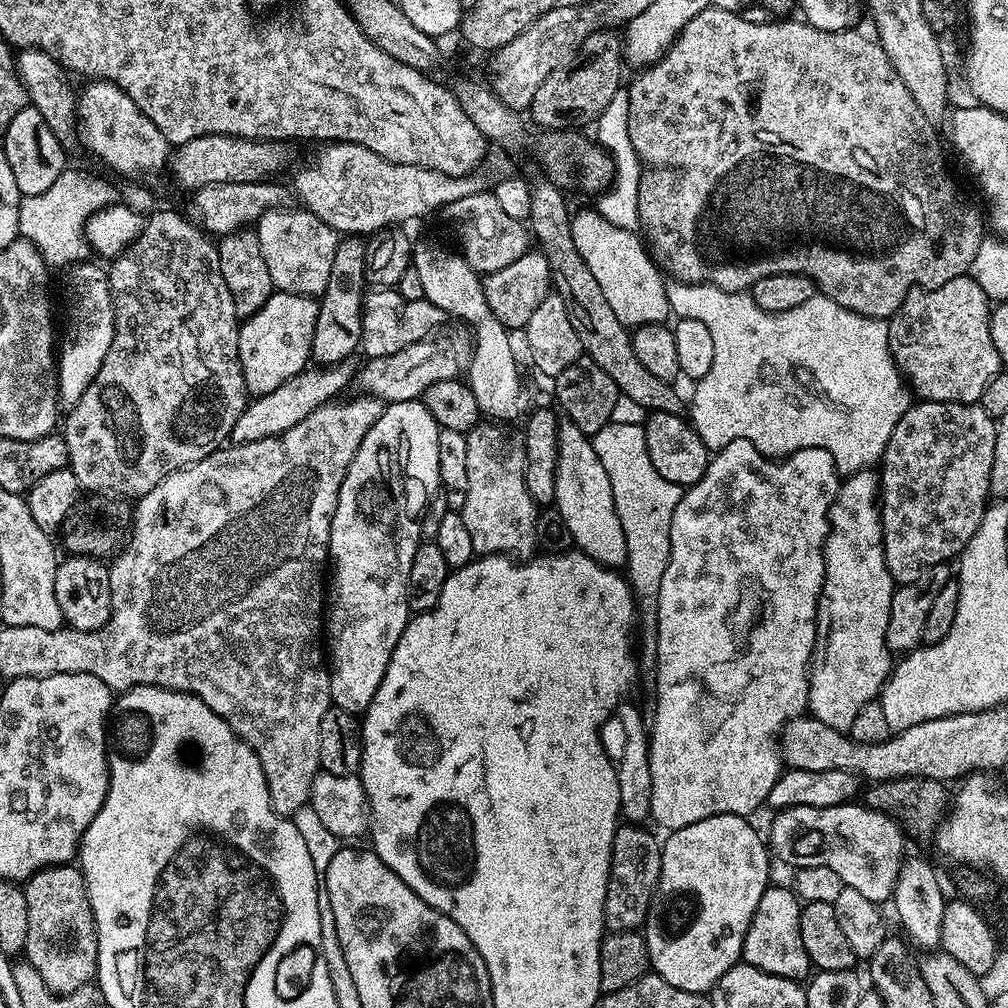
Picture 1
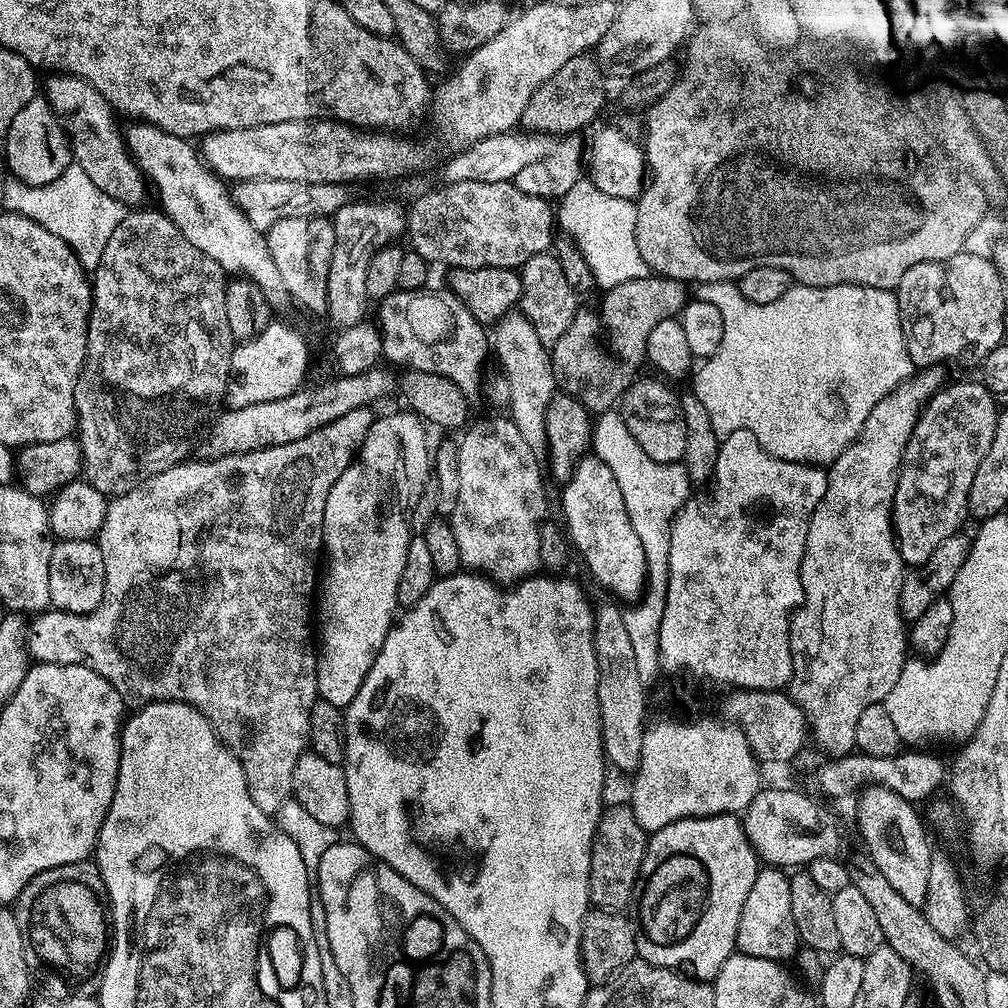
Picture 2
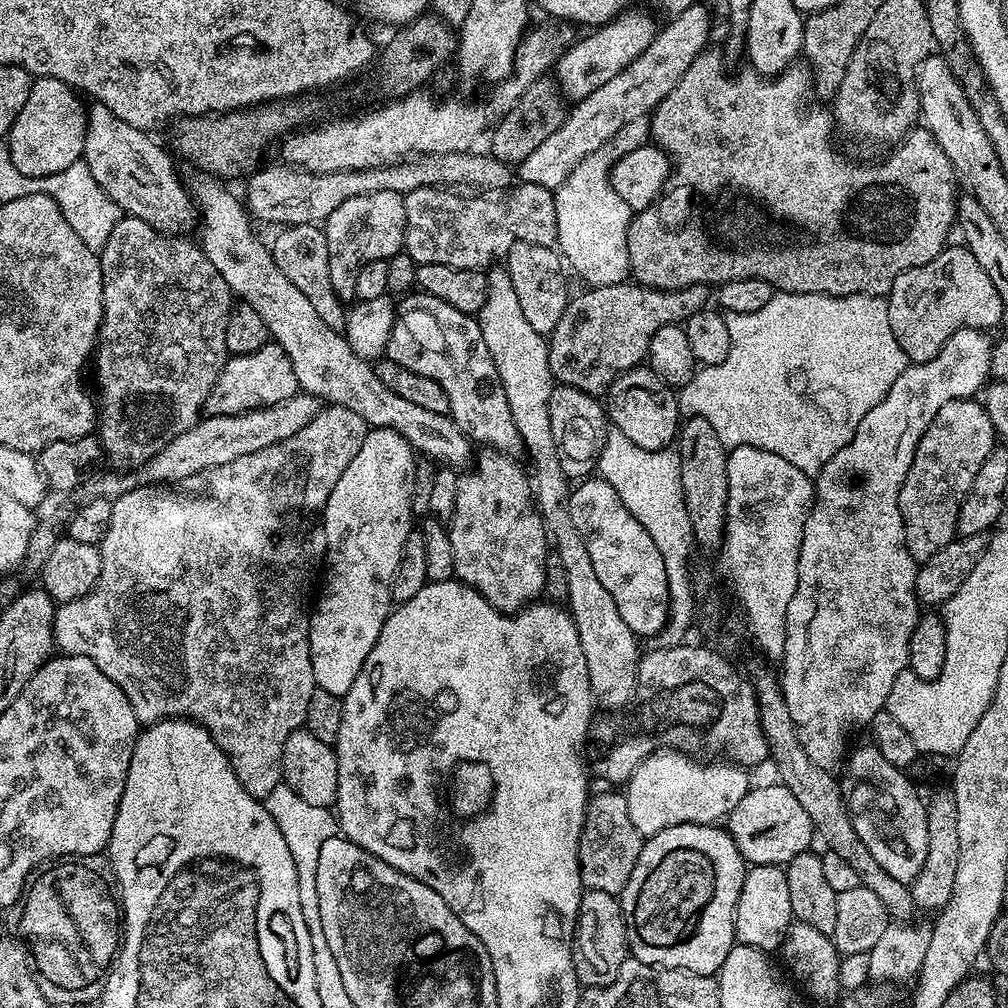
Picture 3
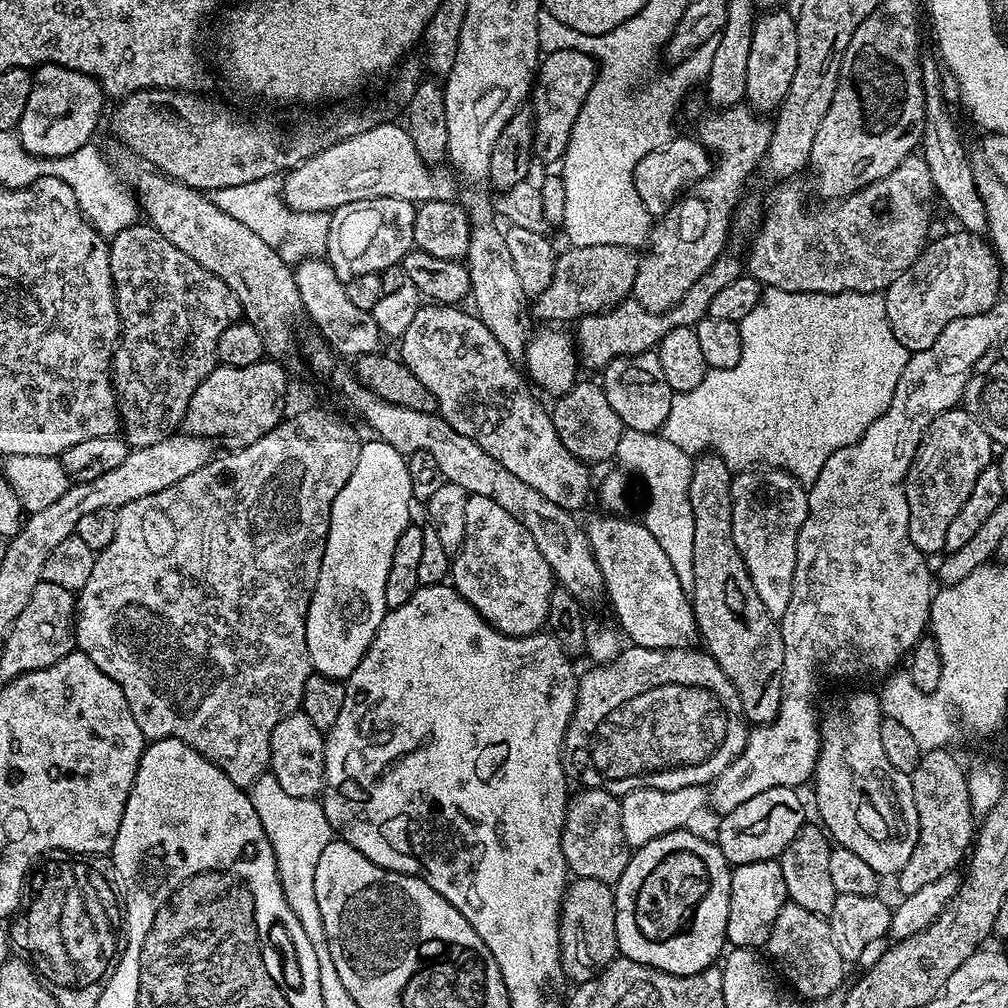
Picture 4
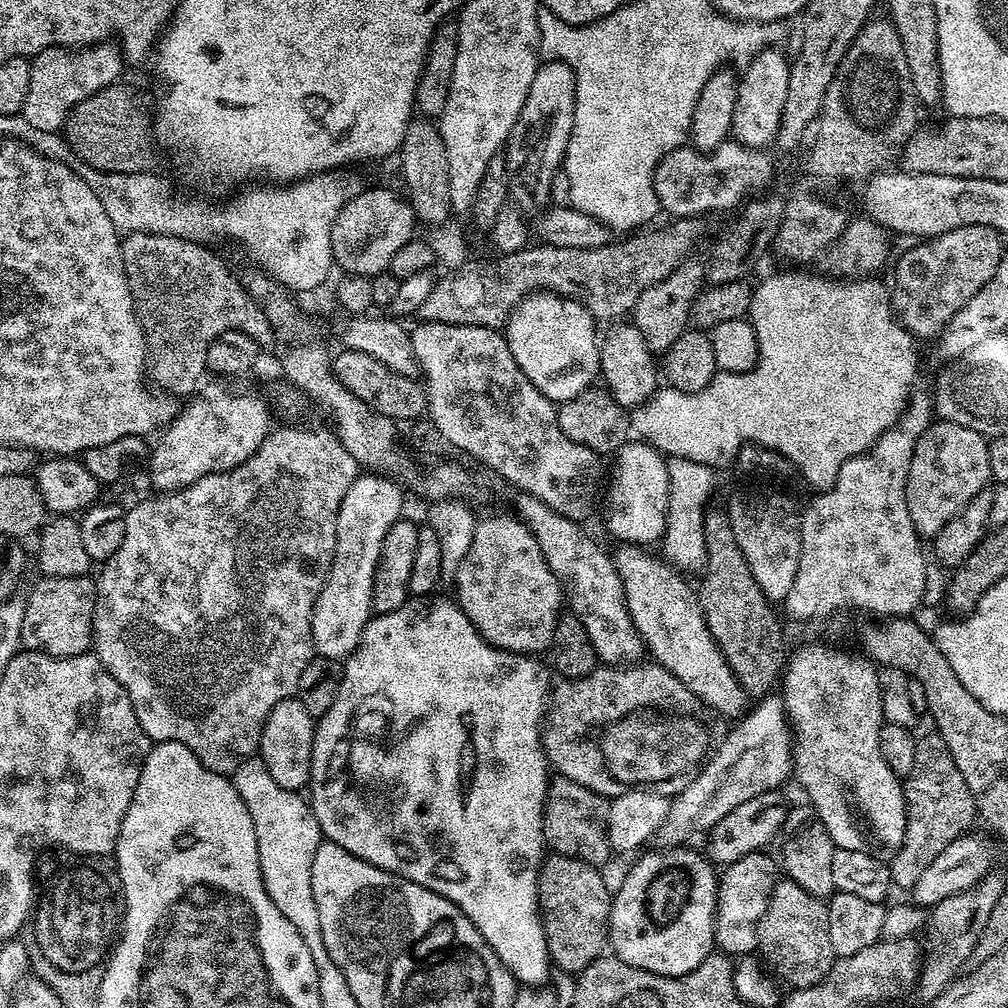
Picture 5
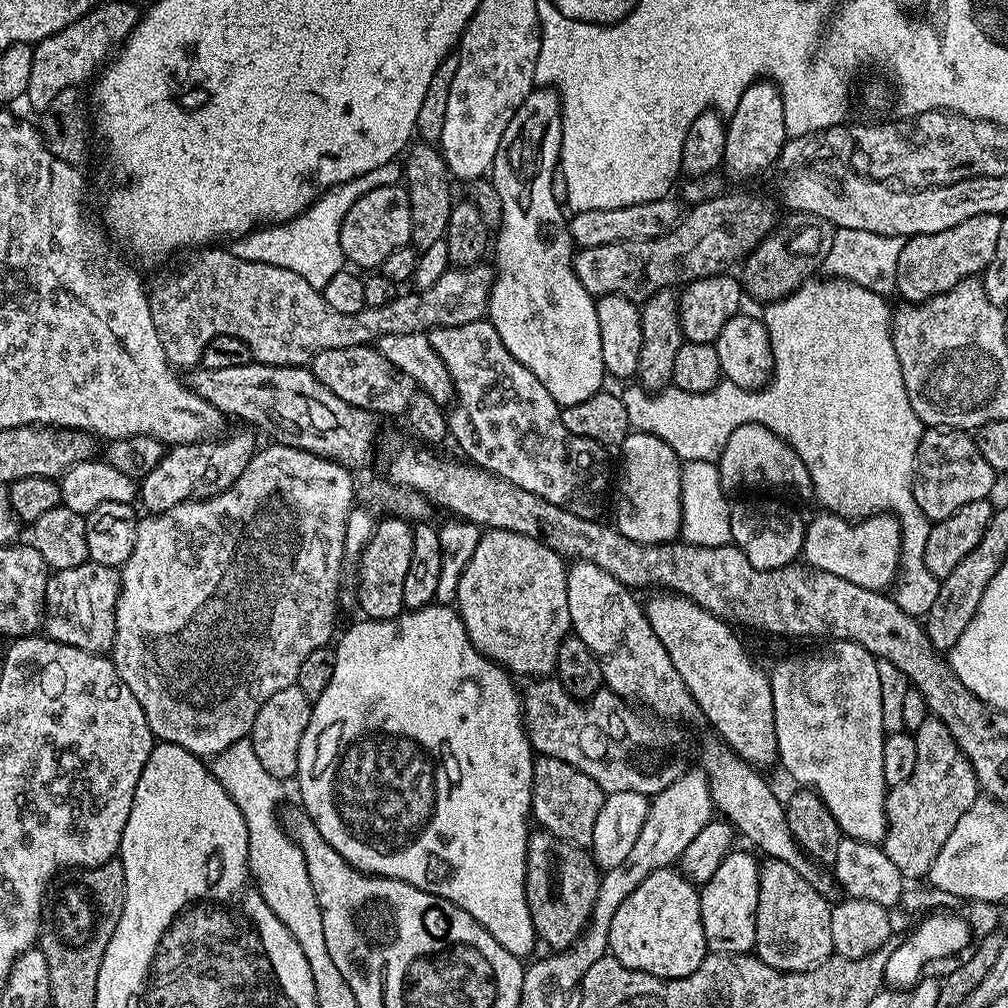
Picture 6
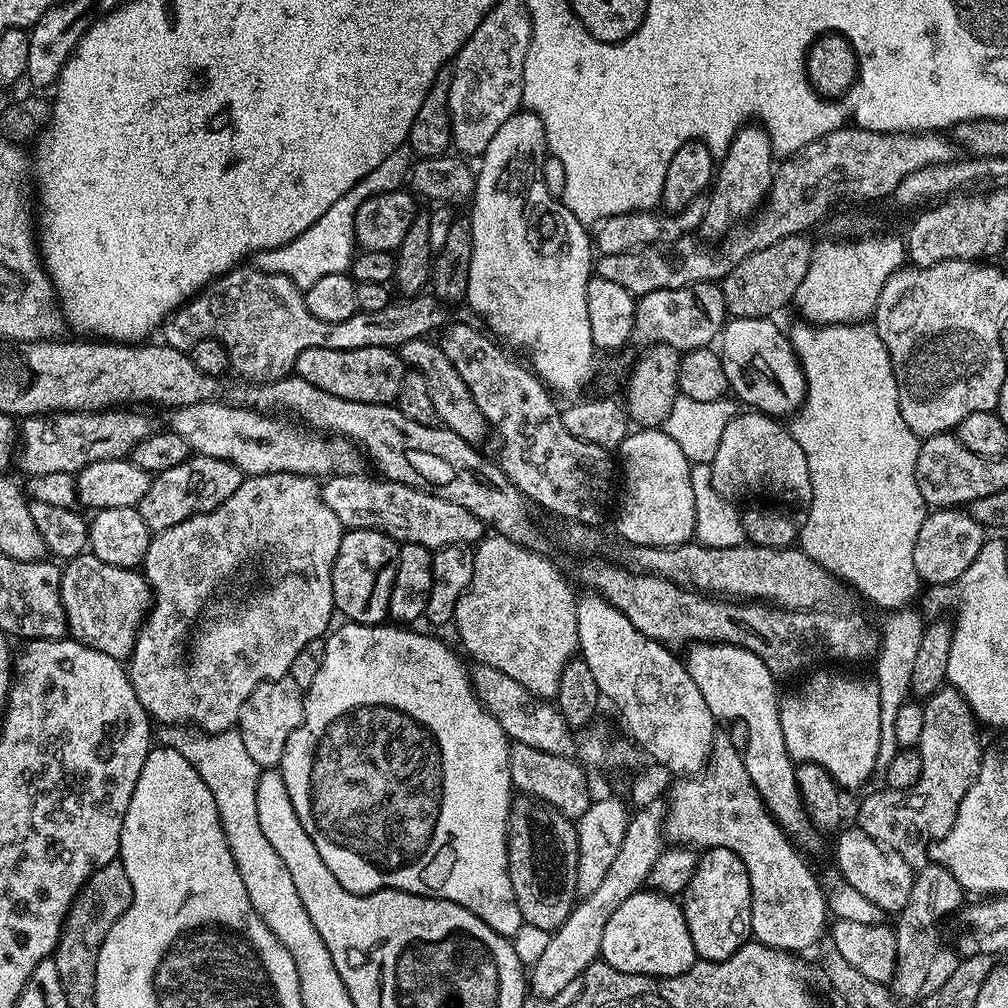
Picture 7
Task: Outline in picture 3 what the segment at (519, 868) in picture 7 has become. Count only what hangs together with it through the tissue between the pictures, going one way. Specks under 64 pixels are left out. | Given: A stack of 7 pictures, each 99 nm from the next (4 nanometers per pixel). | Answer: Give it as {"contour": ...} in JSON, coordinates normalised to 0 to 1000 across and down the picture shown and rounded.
{"contour":[[[582,883],[575,890],[575,905],[571,908],[571,927],[569,930],[569,955],[571,970],[576,977],[596,980],[617,962],[617,954],[625,951],[623,942],[623,924],[619,914],[619,904],[615,902],[614,892],[597,883]]]}

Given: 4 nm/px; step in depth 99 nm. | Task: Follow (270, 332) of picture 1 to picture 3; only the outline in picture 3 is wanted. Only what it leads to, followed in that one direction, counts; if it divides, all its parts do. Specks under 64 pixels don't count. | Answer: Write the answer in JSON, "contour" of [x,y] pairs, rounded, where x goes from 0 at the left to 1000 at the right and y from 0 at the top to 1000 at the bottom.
{"contour":[[[273,339],[260,342],[252,351],[227,352],[222,365],[212,379],[212,387],[202,400],[202,413],[227,413],[237,409],[247,409],[253,405],[267,405],[284,395],[295,392],[296,375],[292,375],[292,363],[284,355],[284,347]]]}

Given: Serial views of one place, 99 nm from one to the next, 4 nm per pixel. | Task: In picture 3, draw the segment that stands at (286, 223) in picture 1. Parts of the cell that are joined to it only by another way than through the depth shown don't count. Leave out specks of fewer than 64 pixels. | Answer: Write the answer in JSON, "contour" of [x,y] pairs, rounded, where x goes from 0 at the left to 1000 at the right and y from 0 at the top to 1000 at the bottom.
{"contour":[[[287,222],[275,230],[278,231],[275,232],[274,239],[269,239],[268,245],[276,268],[280,268],[280,272],[284,272],[284,276],[288,276],[288,280],[292,280],[292,284],[296,284],[300,292],[304,292],[315,311],[315,315],[319,315],[323,323],[340,326],[343,302],[335,296],[335,292],[331,292],[331,284],[327,282],[327,256],[320,225],[313,222]]]}

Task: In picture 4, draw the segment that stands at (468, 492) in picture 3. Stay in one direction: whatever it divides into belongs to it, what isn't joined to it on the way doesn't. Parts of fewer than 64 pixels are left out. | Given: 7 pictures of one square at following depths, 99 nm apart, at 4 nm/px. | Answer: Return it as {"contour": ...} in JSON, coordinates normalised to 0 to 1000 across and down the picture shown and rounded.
{"contour":[[[465,492],[462,498],[462,534],[458,538],[446,560],[446,578],[452,587],[486,621],[490,621],[503,631],[528,631],[543,620],[546,605],[546,589],[550,582],[550,572],[542,554],[538,554],[538,546],[526,534],[526,526],[514,514],[502,510],[494,498],[477,492]]]}

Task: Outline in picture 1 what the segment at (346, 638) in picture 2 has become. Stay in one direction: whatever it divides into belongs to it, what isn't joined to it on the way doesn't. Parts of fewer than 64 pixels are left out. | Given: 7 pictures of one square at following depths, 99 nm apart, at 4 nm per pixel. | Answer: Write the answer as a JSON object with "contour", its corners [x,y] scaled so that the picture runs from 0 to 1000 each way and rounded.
{"contour":[[[404,397],[385,401],[381,410],[367,423],[351,458],[343,466],[343,474],[335,486],[335,502],[327,522],[325,550],[327,563],[333,566],[333,576],[328,576],[327,602],[323,607],[323,643],[327,648],[327,688],[332,701],[360,708],[371,696],[375,681],[387,661],[391,641],[399,633],[401,622],[407,614],[407,562],[411,562],[411,550],[419,539],[417,533],[418,494],[426,491],[427,485],[436,477],[435,431],[437,422],[423,407],[417,397]]]}

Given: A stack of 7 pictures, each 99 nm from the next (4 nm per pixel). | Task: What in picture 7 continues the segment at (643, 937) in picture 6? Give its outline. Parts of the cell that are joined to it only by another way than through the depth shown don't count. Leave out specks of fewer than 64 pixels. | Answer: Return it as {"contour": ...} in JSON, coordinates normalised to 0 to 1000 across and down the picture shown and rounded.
{"contour":[[[636,883],[636,884],[630,885],[628,889],[626,889],[625,891],[621,891],[621,895],[617,895],[617,899],[613,899],[613,903],[609,903],[609,908],[606,909],[605,915],[601,915],[601,923],[599,926],[597,926],[597,935],[599,936],[595,939],[595,948],[597,949],[597,951],[599,951],[599,953],[601,953],[601,955],[604,956],[605,958],[609,958],[609,962],[617,962],[621,966],[633,966],[634,968],[672,968],[673,966],[677,966],[681,962],[685,962],[687,960],[687,957],[689,956],[692,951],[690,947],[690,943],[688,942],[688,935],[685,931],[685,923],[681,919],[681,911],[679,910],[678,900],[676,900],[676,898],[672,896],[672,894],[668,892],[668,890],[660,889],[659,886],[657,885],[649,885],[646,883]]]}

